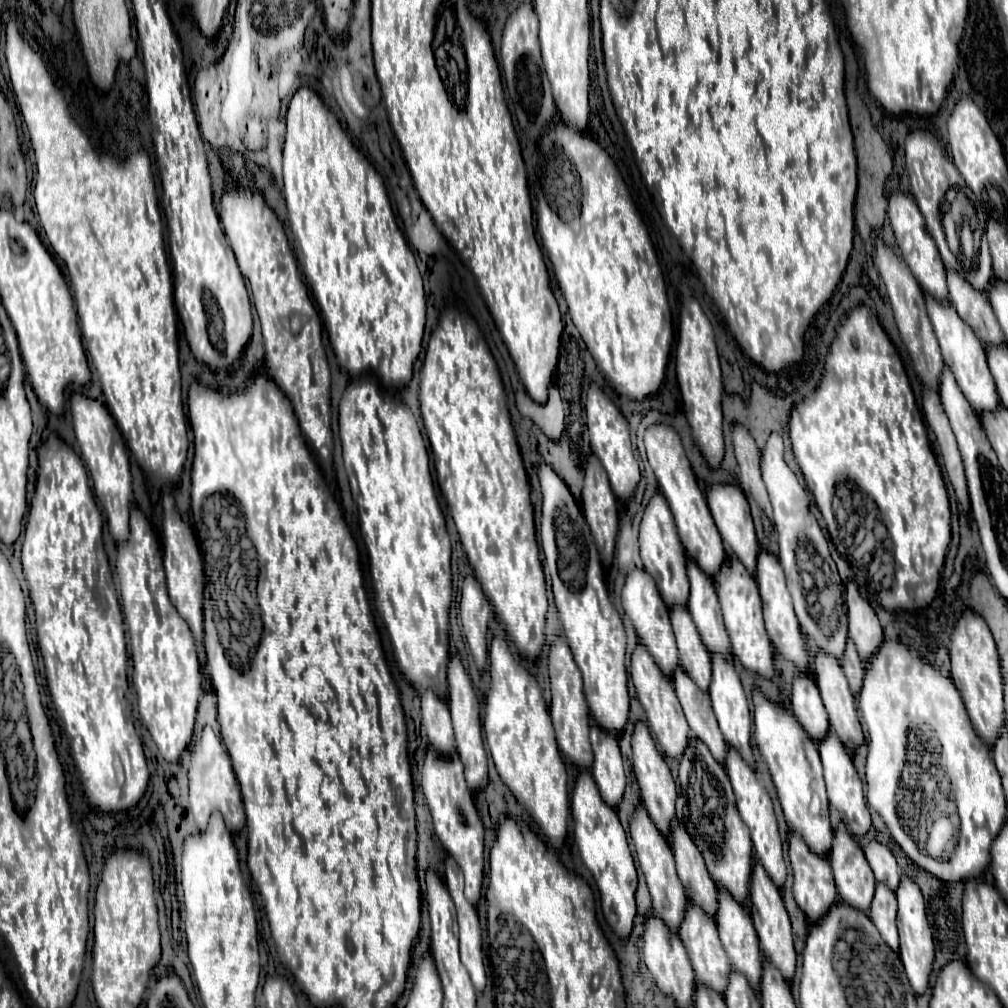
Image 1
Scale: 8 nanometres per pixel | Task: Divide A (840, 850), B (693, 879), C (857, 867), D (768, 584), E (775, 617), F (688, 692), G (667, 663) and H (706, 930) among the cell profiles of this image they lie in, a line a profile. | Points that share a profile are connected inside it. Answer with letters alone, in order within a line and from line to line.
A C
B
D E
F
G
H

